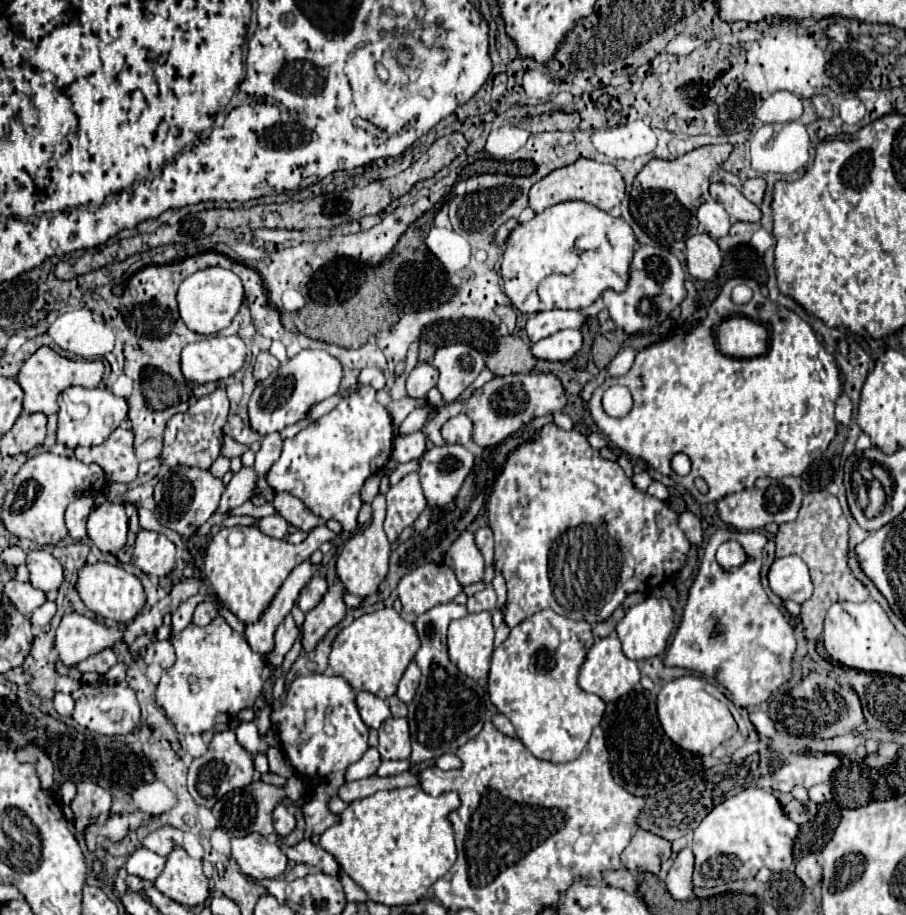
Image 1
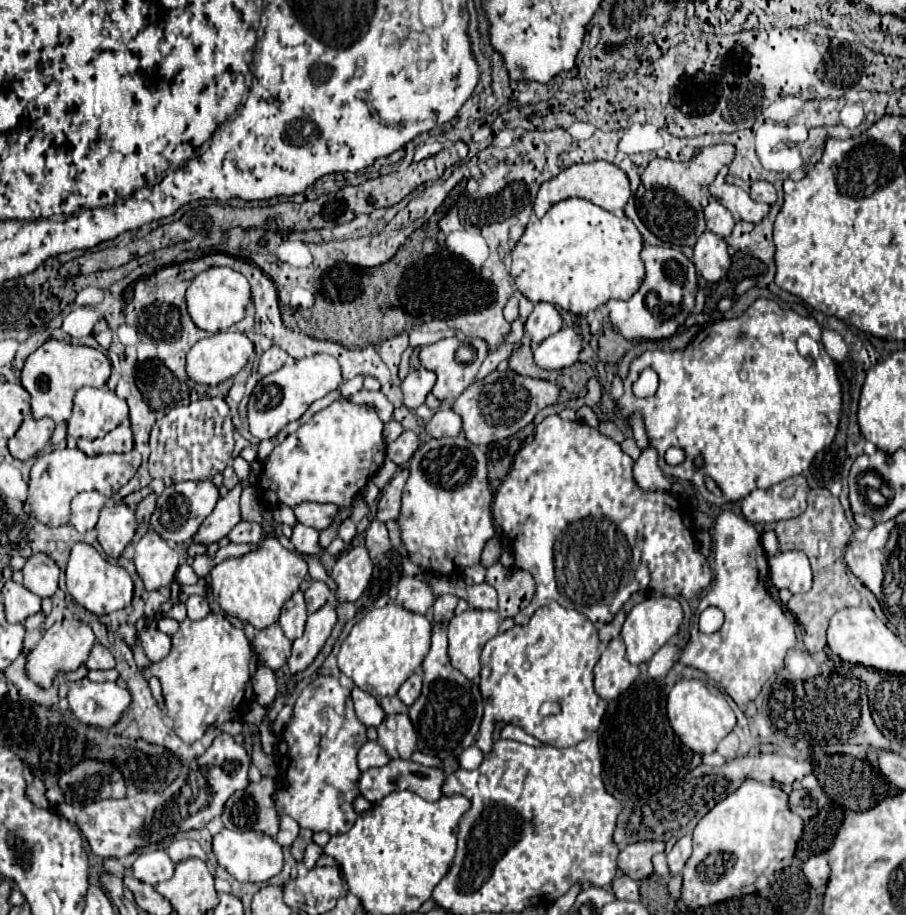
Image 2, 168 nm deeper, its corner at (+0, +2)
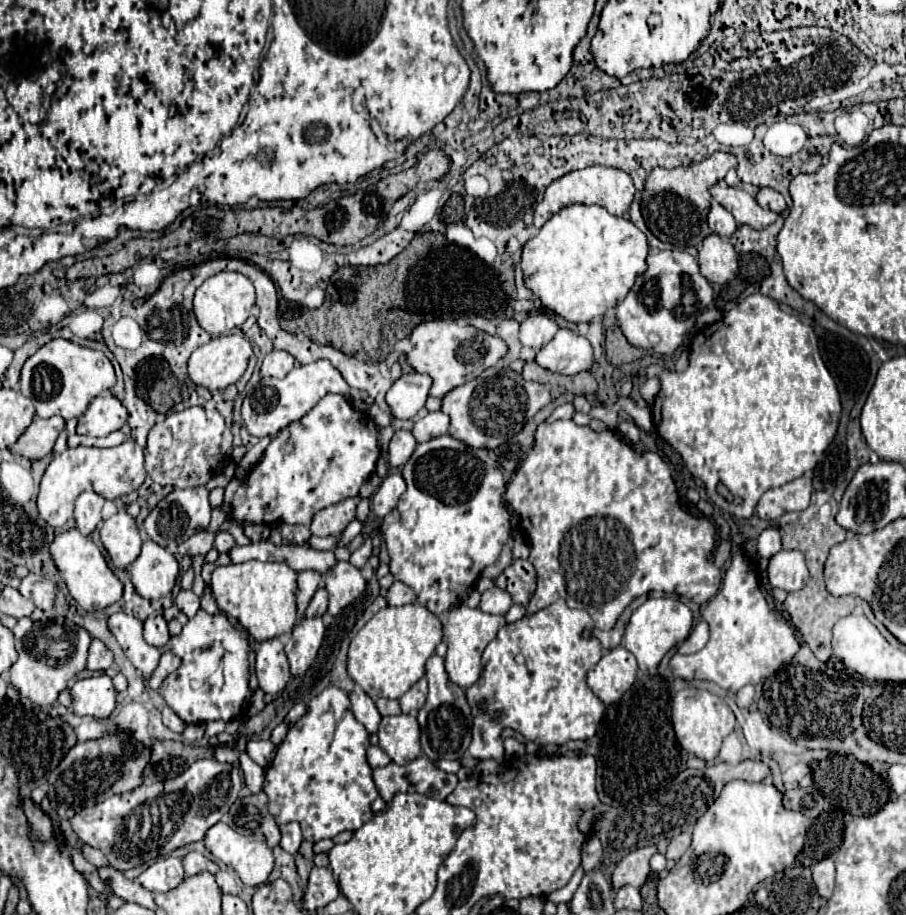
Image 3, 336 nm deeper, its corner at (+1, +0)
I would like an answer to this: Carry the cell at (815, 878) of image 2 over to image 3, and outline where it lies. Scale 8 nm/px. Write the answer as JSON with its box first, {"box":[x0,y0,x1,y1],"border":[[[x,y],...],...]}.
{"box":[812,858,834,898],"border":[[[824,858],[812,866],[812,880],[822,898],[830,898],[834,890],[834,862],[832,858]]]}

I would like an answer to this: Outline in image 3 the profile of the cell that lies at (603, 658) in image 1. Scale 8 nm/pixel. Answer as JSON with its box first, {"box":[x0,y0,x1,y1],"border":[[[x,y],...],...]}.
{"box":[588,646,636,706],"border":[[[616,646],[614,650],[604,652],[602,660],[588,672],[588,686],[608,706],[618,702],[634,684],[636,672],[636,658],[624,646]]]}

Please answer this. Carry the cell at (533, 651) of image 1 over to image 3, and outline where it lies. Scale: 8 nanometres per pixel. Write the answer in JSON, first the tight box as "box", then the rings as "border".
{"box":[466,600,604,762],"border":[[[556,600],[554,604],[542,608],[540,612],[532,614],[532,616],[524,616],[522,620],[518,622],[512,622],[512,624],[506,624],[500,628],[500,632],[496,634],[496,638],[486,646],[484,654],[482,654],[482,674],[478,678],[476,684],[472,684],[468,690],[466,690],[466,698],[470,702],[470,708],[472,708],[472,716],[474,716],[474,724],[472,724],[472,744],[470,744],[470,754],[478,760],[484,760],[484,758],[494,758],[498,762],[502,762],[502,738],[500,738],[500,732],[504,728],[514,728],[516,732],[520,732],[526,740],[534,742],[534,744],[566,744],[570,740],[590,740],[594,734],[596,734],[596,728],[602,720],[602,714],[604,714],[604,704],[598,700],[598,696],[594,696],[594,692],[588,688],[586,684],[586,674],[588,670],[598,662],[598,658],[602,656],[602,646],[600,642],[592,636],[592,630],[594,630],[594,620],[590,618],[590,614],[586,614],[586,610],[572,610],[566,606],[564,600]]]}

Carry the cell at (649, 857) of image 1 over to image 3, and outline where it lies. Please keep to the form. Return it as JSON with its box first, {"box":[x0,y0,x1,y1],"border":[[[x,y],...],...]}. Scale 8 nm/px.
{"box":[612,846,656,888],"border":[[[646,846],[646,848],[638,848],[634,852],[630,852],[628,856],[624,856],[612,874],[612,884],[614,888],[624,886],[624,884],[632,884],[632,886],[642,886],[650,874],[650,866],[648,860],[650,856],[656,854],[656,846]]]}

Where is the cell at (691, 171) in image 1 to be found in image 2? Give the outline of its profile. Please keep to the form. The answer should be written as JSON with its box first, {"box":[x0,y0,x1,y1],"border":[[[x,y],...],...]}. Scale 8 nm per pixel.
{"box":[639,144,733,246],"border":[[[715,144],[703,148],[695,158],[687,162],[673,162],[665,158],[655,158],[649,162],[641,174],[643,196],[639,196],[639,216],[643,216],[643,224],[647,224],[655,236],[667,240],[671,246],[693,246],[695,240],[705,232],[703,210],[709,204],[707,188],[719,170],[731,164],[733,158],[733,144]]]}

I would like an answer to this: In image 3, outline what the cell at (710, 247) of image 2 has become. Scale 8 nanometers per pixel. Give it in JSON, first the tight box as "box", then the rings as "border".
{"box":[698,234,738,284],"border":[[[718,234],[704,238],[702,248],[698,250],[698,264],[702,276],[712,284],[726,284],[738,272],[738,256],[732,244]]]}

